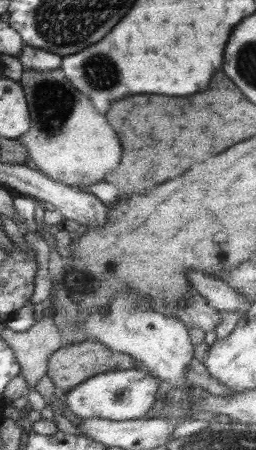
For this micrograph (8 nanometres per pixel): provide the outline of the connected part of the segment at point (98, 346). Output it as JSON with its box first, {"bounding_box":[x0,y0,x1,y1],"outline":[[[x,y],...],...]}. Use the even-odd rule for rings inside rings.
{"bounding_box":[46,341,135,392],"outline":[[[85,341],[79,344],[69,344],[49,356],[49,366],[46,374],[51,377],[57,389],[68,392],[90,379],[92,376],[111,371],[135,369],[135,359],[132,356],[115,352],[99,341]]]}

